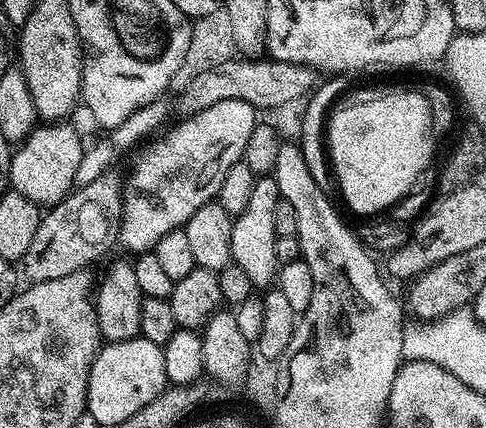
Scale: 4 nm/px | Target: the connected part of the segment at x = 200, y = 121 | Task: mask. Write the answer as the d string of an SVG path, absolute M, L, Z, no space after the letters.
M223 99L223 103L215 103L215 107L207 107L207 111L180 120L177 123L179 125L150 155L147 163L137 171L133 194L130 192L125 201L120 244L125 244L130 249L130 254L147 253L157 246L159 239L167 235L167 231L184 227L193 217L193 213L199 211L199 207L209 204L216 198L219 187L223 187L223 178L226 177L228 169L235 167L235 163L244 158L247 138L251 136L251 129L258 123L258 110L254 109L251 103L239 99Z

